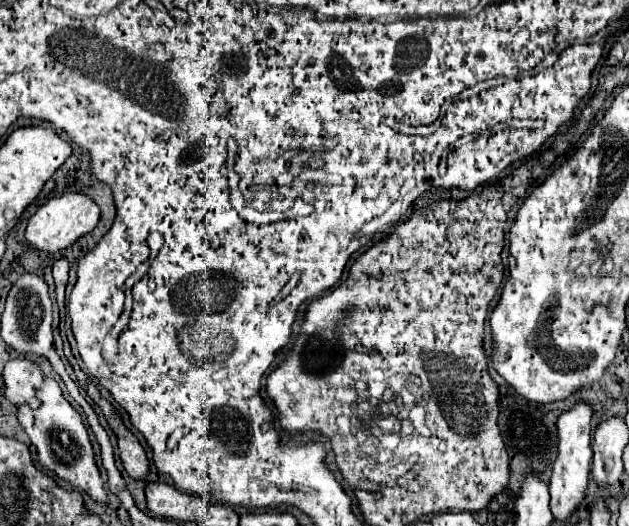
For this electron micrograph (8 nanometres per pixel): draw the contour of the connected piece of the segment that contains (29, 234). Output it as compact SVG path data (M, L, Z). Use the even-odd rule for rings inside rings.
M67 192L67 194L59 196L59 198L51 198L47 204L43 204L29 218L29 224L27 224L27 230L25 230L25 238L27 238L29 246L33 246L35 250L43 250L47 254L57 254L57 252L63 252L65 248L73 246L81 236L93 232L97 222L99 222L97 204L85 194Z

